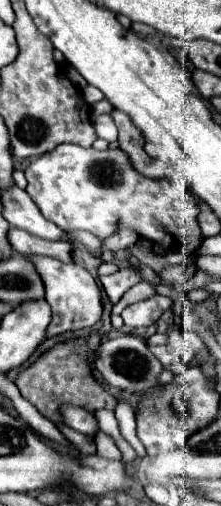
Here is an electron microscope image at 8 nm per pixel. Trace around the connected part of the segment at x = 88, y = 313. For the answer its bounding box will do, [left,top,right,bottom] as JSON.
[23,255,101,337]

